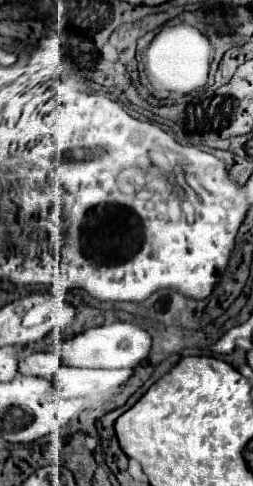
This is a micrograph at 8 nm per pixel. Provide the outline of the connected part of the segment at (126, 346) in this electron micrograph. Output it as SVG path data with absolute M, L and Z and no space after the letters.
M114 322L98 328L90 328L74 338L74 342L60 344L60 358L64 366L80 366L80 368L136 368L150 352L152 336L128 322Z

